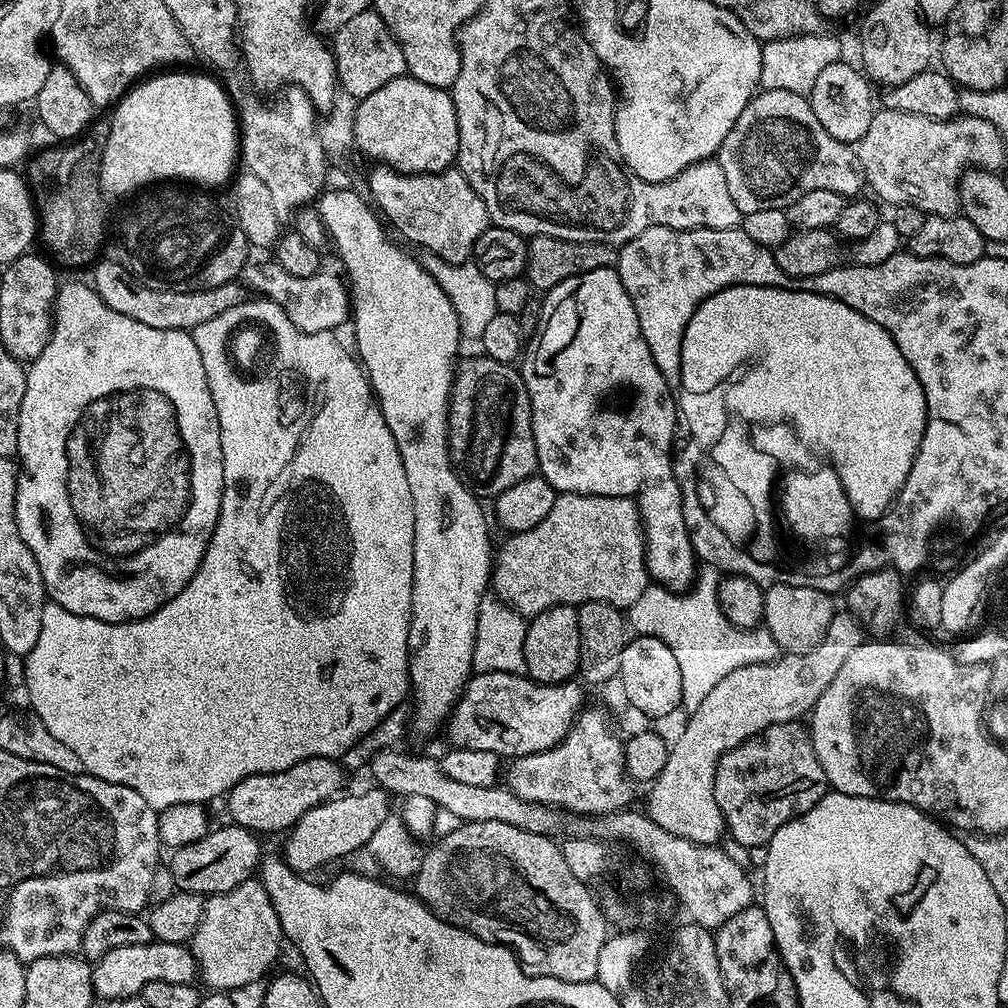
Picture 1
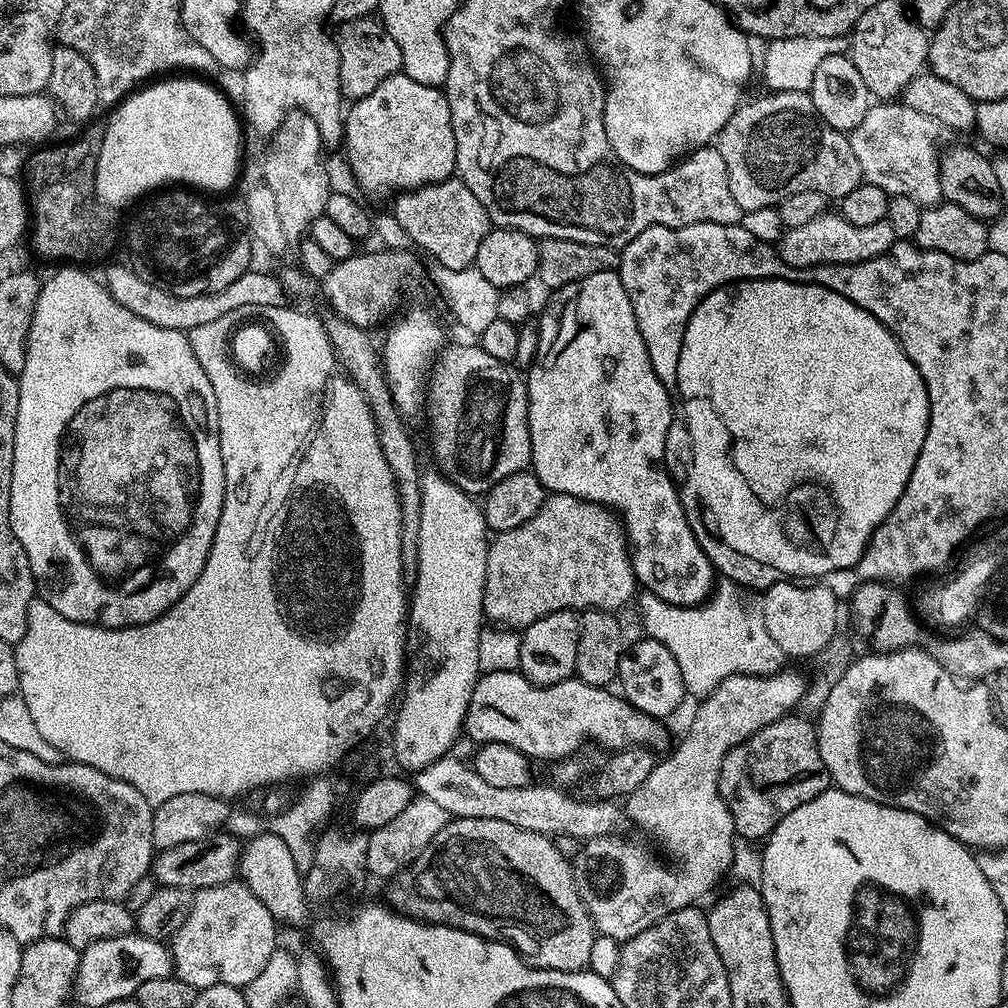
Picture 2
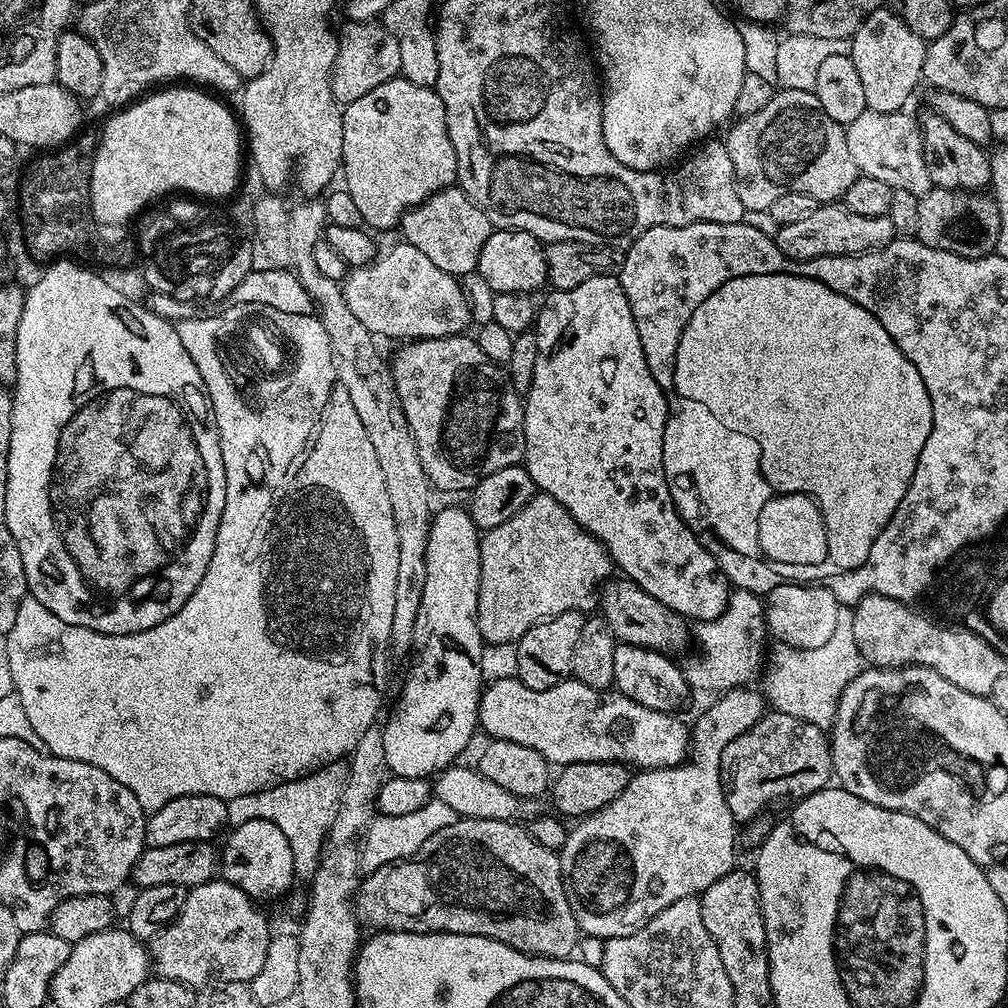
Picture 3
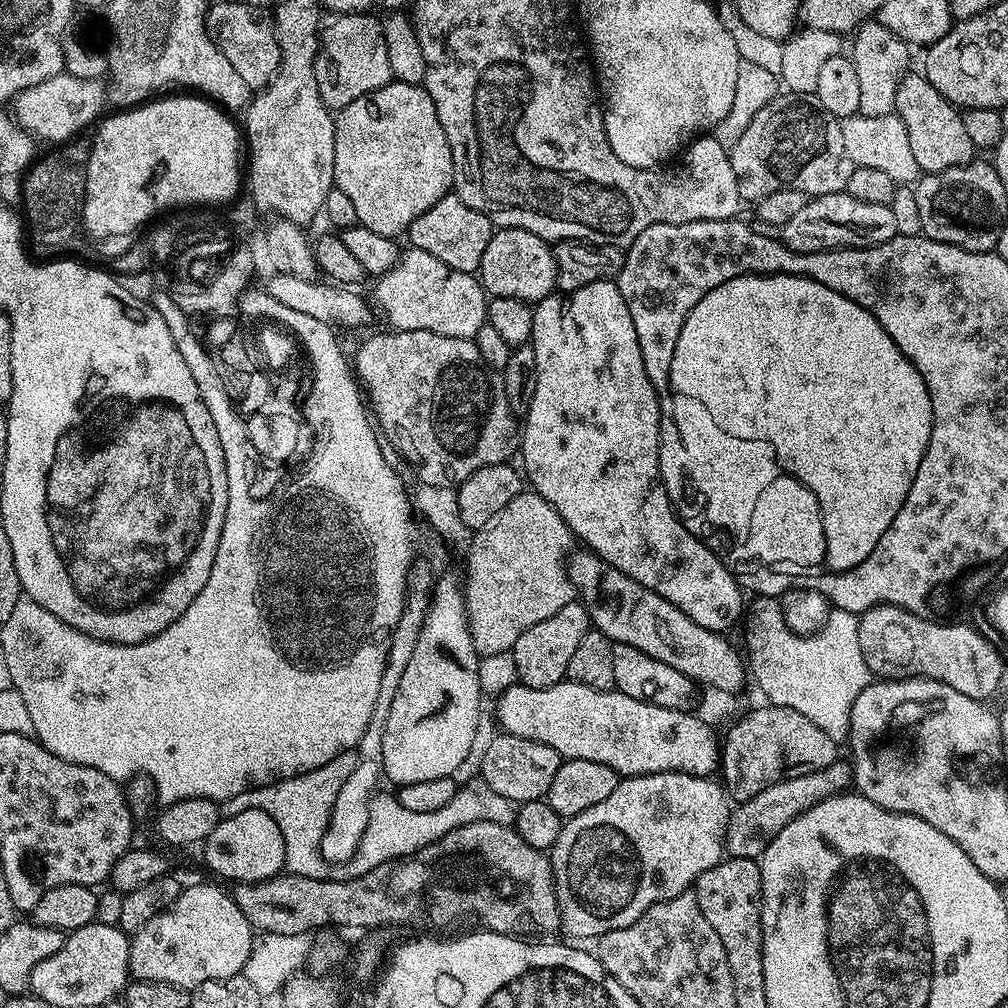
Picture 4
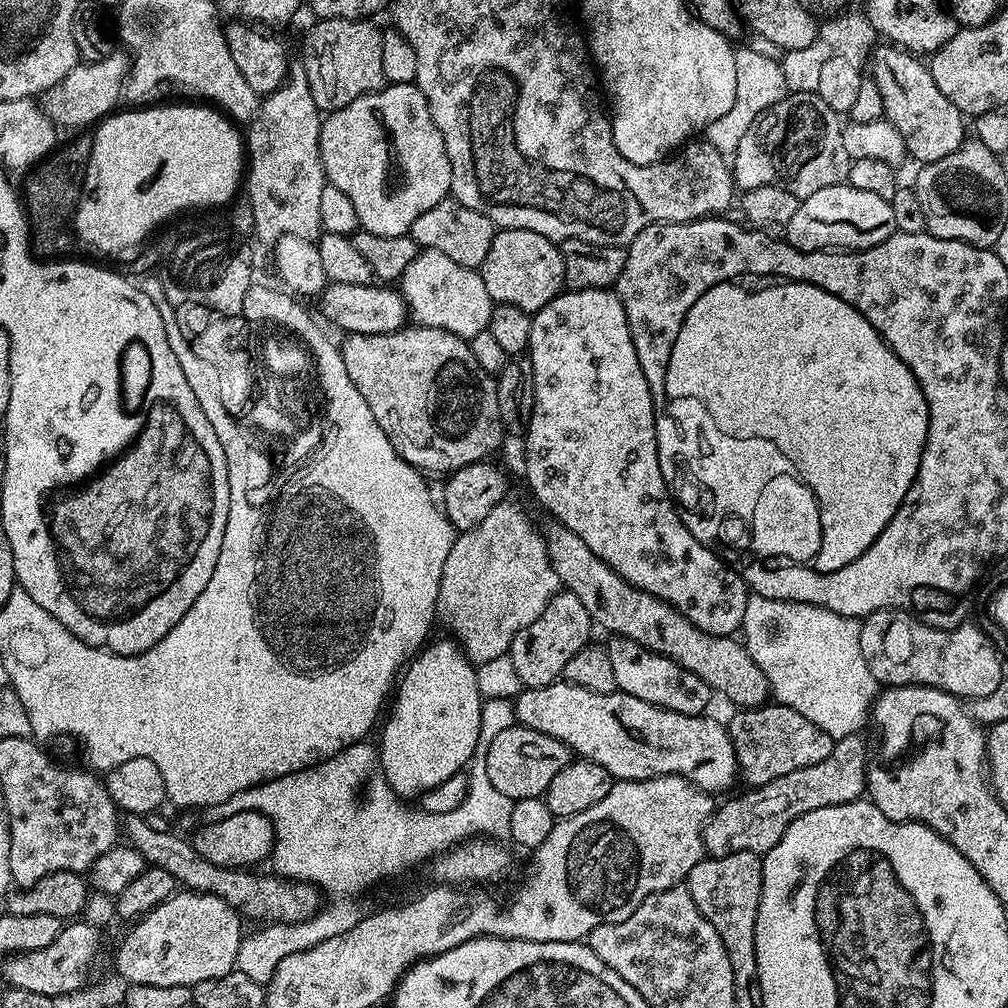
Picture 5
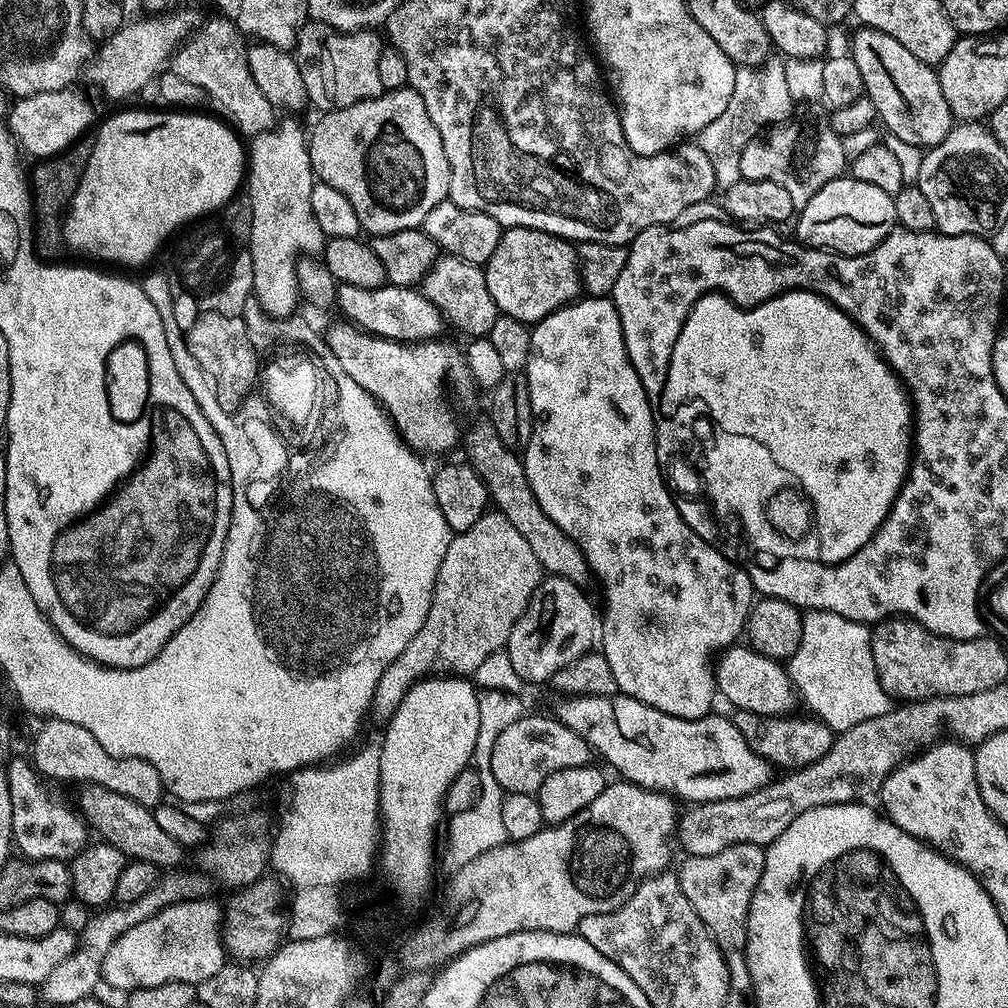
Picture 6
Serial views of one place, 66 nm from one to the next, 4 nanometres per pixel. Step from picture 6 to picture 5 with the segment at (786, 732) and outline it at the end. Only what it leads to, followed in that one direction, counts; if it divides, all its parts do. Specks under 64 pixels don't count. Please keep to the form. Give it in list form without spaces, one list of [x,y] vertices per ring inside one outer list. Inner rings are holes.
[[[768,702],[759,708],[741,708],[733,713],[732,721],[726,724],[728,737],[734,746],[739,775],[748,786],[766,784],[784,774],[814,766],[831,752],[832,736],[785,704]]]

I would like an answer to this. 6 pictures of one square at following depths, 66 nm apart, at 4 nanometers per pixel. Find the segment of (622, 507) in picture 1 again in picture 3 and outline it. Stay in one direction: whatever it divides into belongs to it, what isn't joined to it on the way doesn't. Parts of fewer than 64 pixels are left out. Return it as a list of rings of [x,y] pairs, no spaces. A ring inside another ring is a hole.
[[[537,491],[536,495],[530,498],[530,502],[526,502],[526,506],[522,506],[522,510],[518,510],[518,514],[514,514],[514,518],[502,522],[502,526],[494,526],[493,528],[487,529],[481,535],[480,585],[478,586],[478,610],[476,611],[476,621],[478,622],[480,637],[483,638],[485,645],[488,646],[494,644],[515,645],[516,641],[522,638],[522,634],[526,634],[526,630],[538,626],[538,622],[546,622],[563,612],[591,613],[591,608],[593,607],[595,609],[598,604],[598,589],[613,575],[613,572],[614,565],[612,563],[612,557],[604,549],[603,544],[596,537],[591,536],[585,528],[578,526],[578,522],[574,522],[574,518],[566,510],[566,506],[562,506],[562,502],[550,498],[550,494]]]

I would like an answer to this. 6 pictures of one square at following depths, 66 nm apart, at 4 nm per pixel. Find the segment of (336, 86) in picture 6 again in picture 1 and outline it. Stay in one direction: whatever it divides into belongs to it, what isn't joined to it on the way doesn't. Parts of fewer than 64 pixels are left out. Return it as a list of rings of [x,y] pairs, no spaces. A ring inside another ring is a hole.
[[[374,10],[350,18],[350,22],[346,22],[346,26],[339,28],[331,37],[330,47],[336,60],[339,91],[352,96],[357,102],[386,86],[386,82],[405,75],[408,70],[398,42],[392,37],[384,19]]]

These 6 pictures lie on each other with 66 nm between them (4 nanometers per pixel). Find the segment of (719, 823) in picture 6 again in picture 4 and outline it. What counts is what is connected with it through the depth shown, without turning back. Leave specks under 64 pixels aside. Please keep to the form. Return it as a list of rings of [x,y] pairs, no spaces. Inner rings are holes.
[[[838,758],[828,767],[814,774],[799,775],[798,778],[784,779],[771,784],[752,799],[741,801],[730,813],[725,836],[725,853],[738,858],[759,859],[766,846],[777,836],[782,826],[786,826],[798,814],[813,808],[826,797],[845,791],[851,783],[851,765]]]

